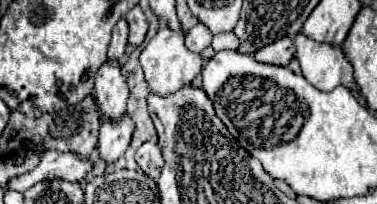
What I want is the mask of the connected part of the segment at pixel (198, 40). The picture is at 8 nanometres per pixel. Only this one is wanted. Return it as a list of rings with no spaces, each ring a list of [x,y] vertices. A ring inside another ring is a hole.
[[[199,23],[191,31],[187,31],[187,35],[185,35],[185,47],[189,51],[193,51],[193,53],[201,53],[205,47],[211,45],[211,39],[213,39],[211,31],[205,25]]]

